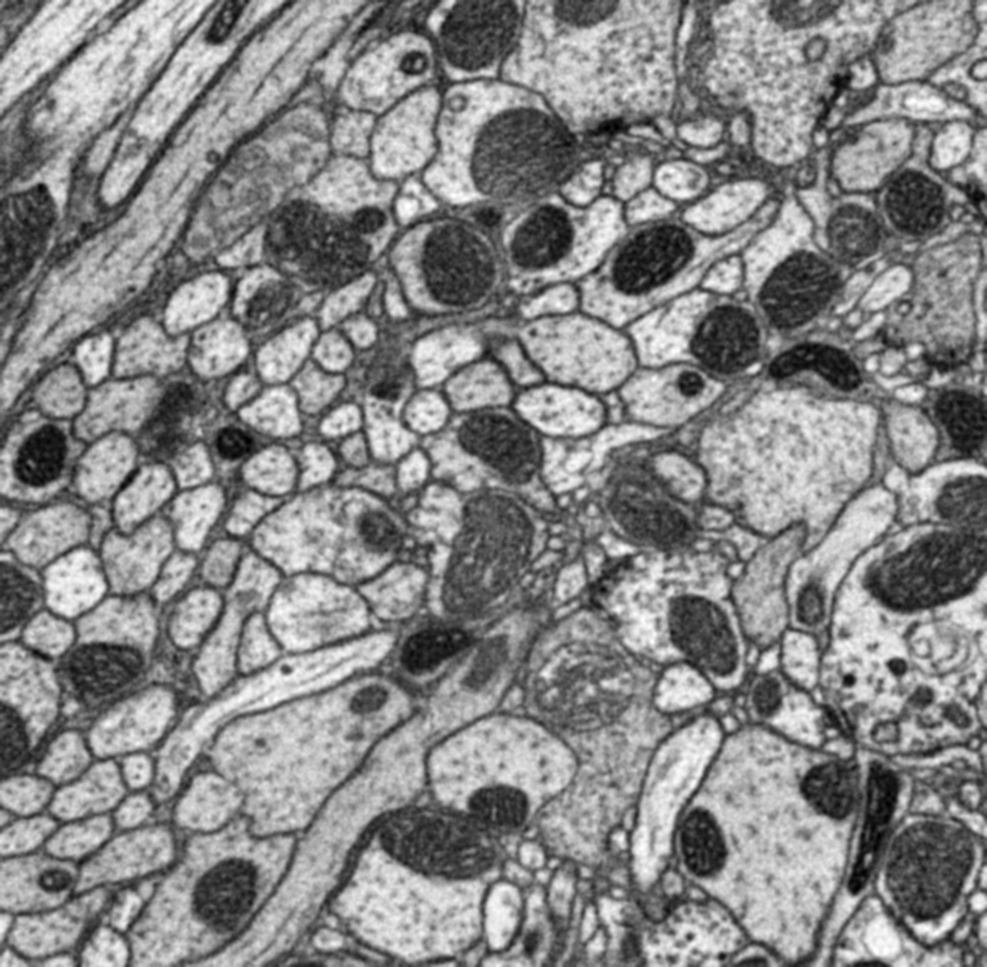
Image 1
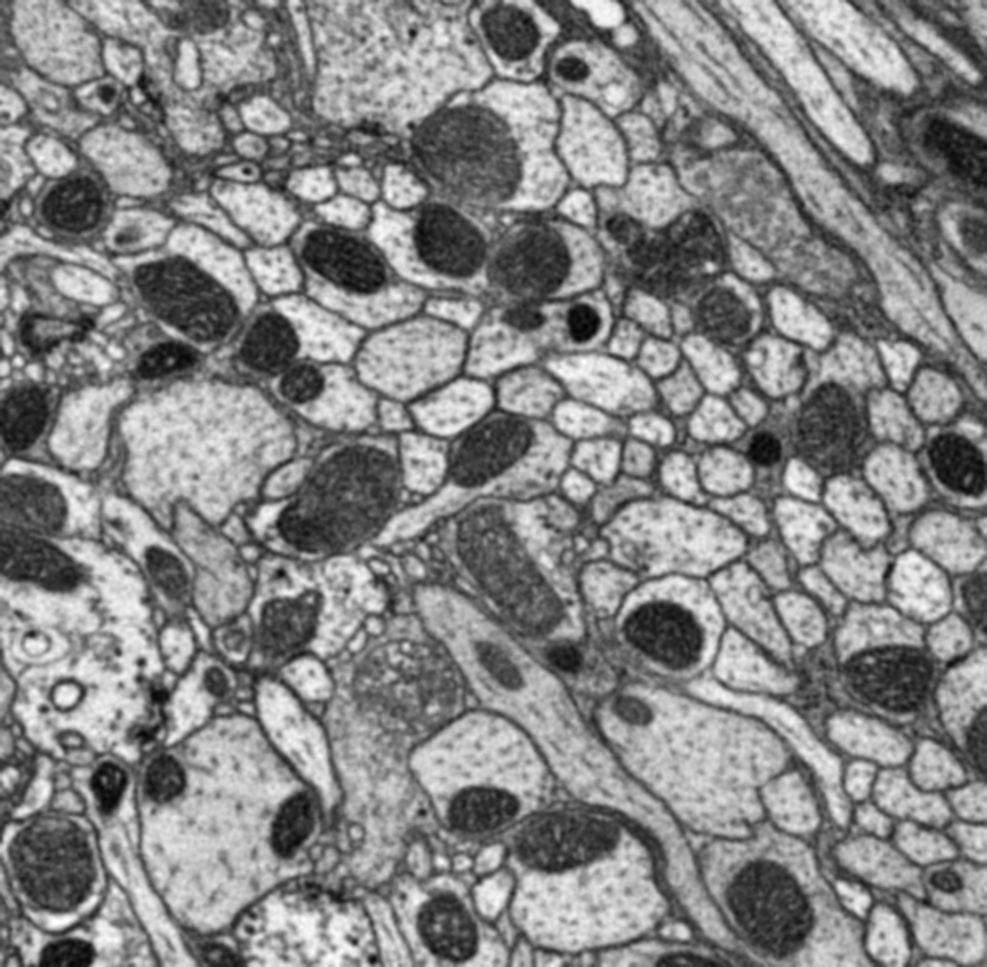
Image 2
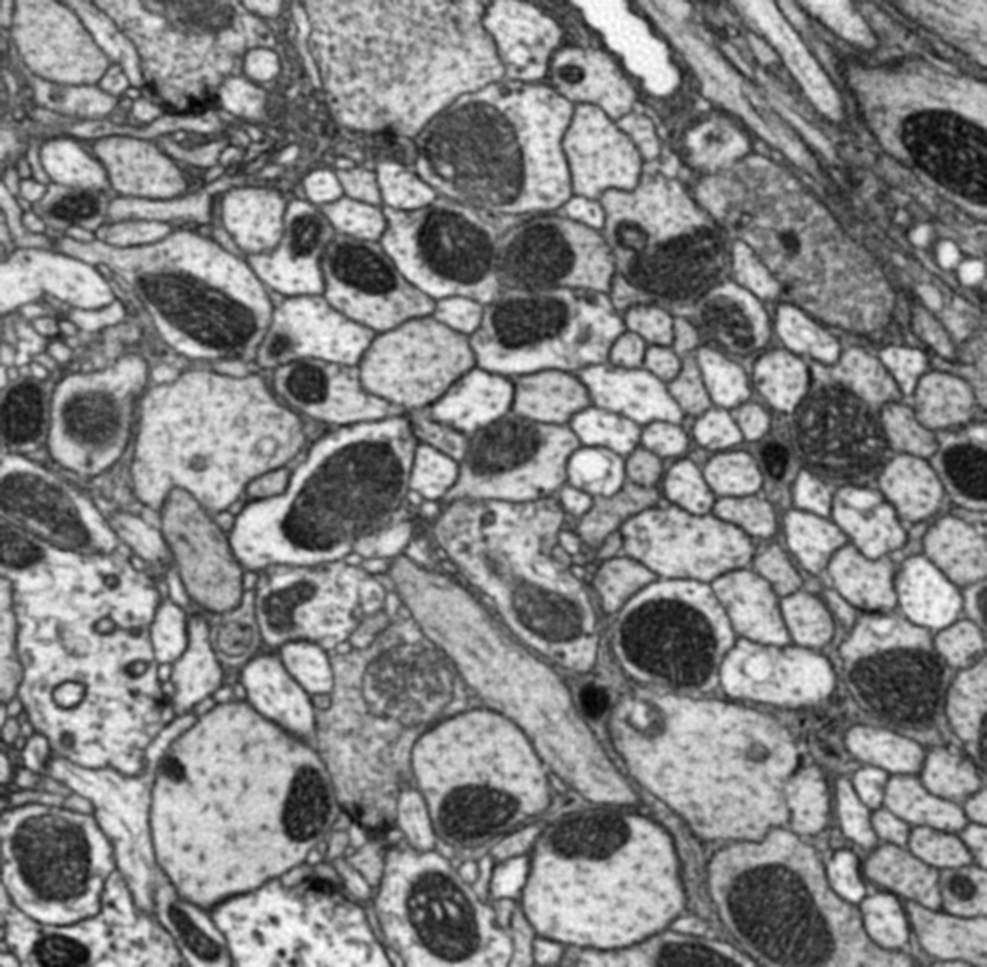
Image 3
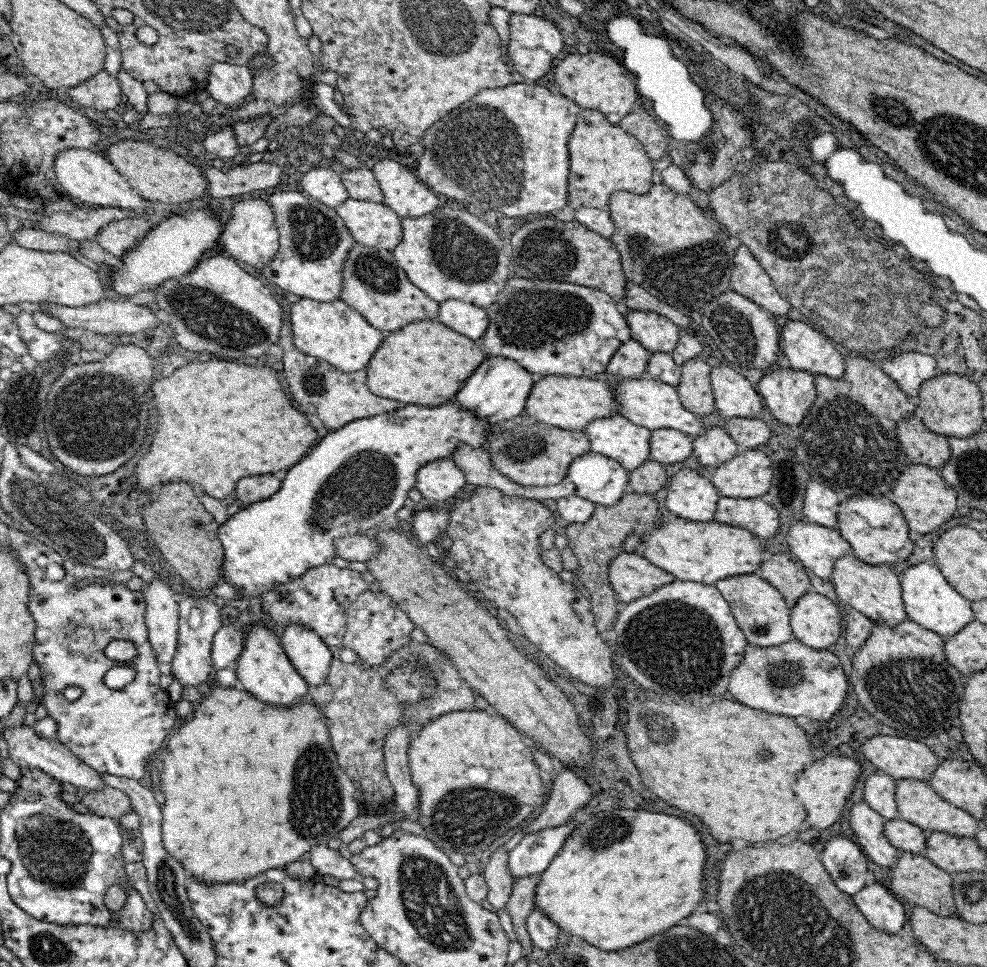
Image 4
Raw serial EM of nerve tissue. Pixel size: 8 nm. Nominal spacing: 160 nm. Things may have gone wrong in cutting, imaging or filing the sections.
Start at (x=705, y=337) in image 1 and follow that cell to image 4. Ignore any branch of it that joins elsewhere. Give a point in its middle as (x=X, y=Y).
(x=330, y=331)

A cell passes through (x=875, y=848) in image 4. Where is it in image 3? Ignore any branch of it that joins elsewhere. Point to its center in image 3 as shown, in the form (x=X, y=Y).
(x=855, y=820)

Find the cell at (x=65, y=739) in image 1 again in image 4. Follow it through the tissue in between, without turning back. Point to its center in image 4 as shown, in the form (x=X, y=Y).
(x=960, y=784)

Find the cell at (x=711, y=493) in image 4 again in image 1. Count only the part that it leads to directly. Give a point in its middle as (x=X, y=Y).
(x=318, y=465)

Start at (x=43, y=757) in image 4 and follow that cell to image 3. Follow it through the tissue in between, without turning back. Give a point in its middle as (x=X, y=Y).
(x=123, y=803)

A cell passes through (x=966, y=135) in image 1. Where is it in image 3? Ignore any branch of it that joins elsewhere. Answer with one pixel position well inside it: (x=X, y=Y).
(x=66, y=163)

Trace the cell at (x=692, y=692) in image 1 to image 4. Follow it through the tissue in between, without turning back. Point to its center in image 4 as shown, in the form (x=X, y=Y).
(x=308, y=651)

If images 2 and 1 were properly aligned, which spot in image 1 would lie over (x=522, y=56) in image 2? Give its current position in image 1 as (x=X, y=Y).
(x=464, y=56)

